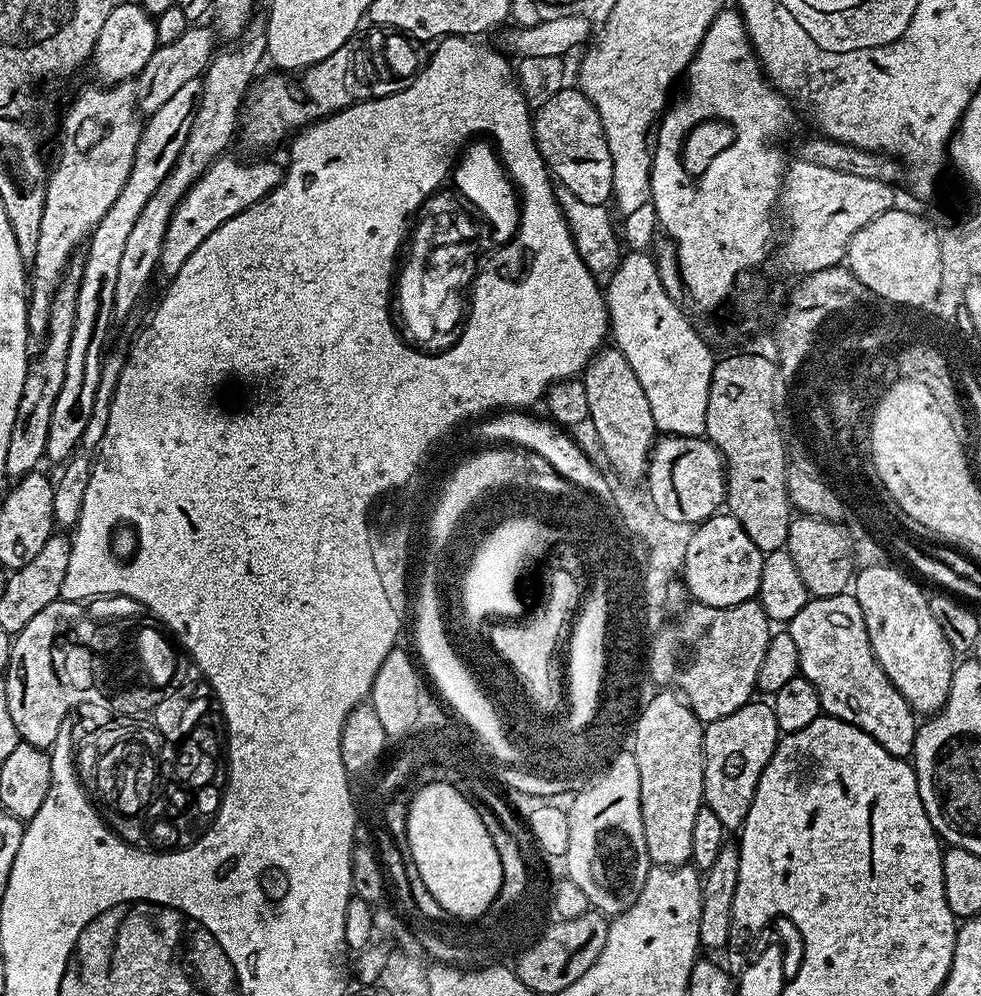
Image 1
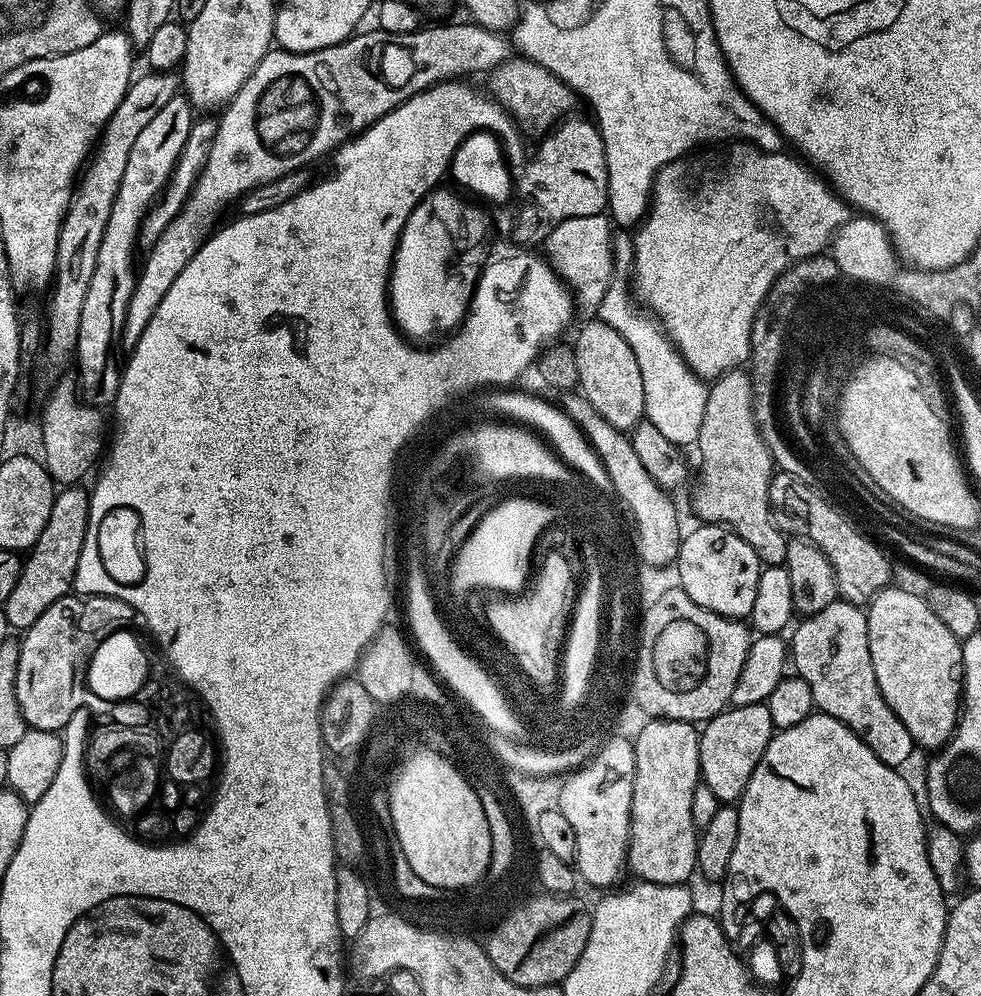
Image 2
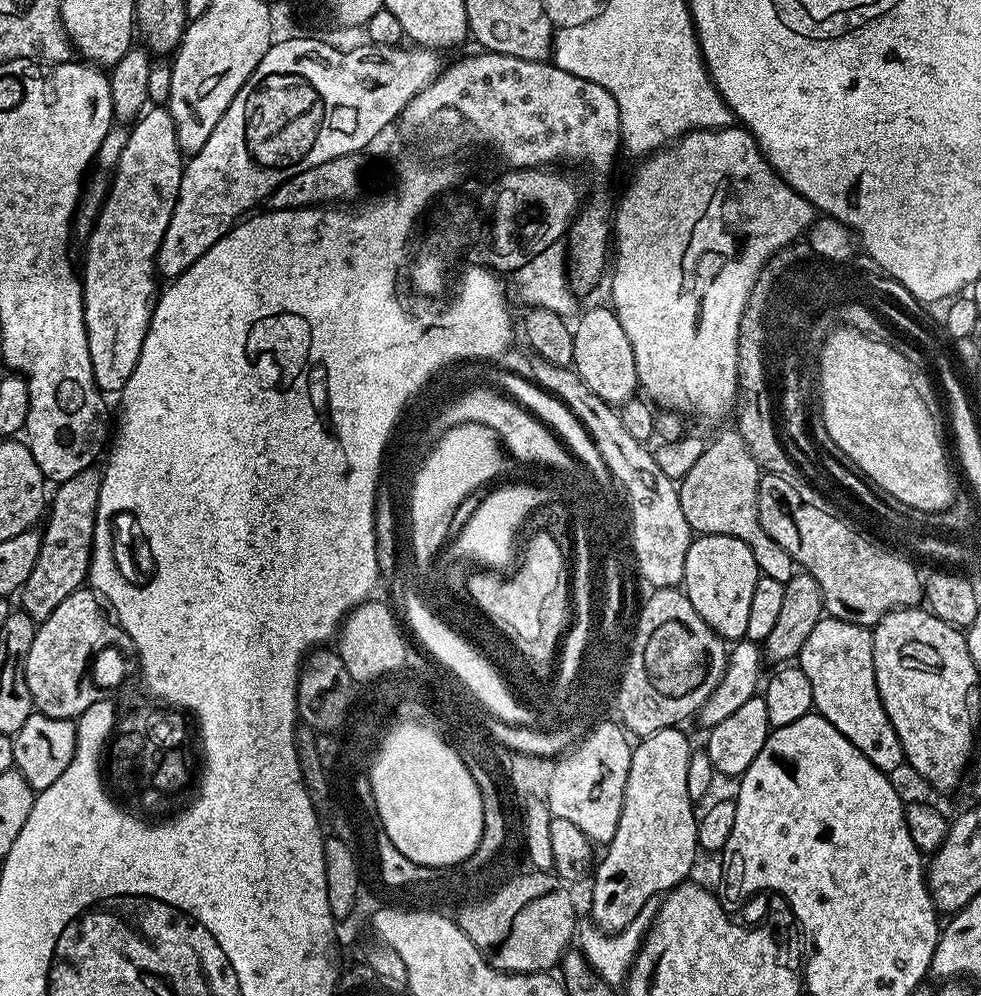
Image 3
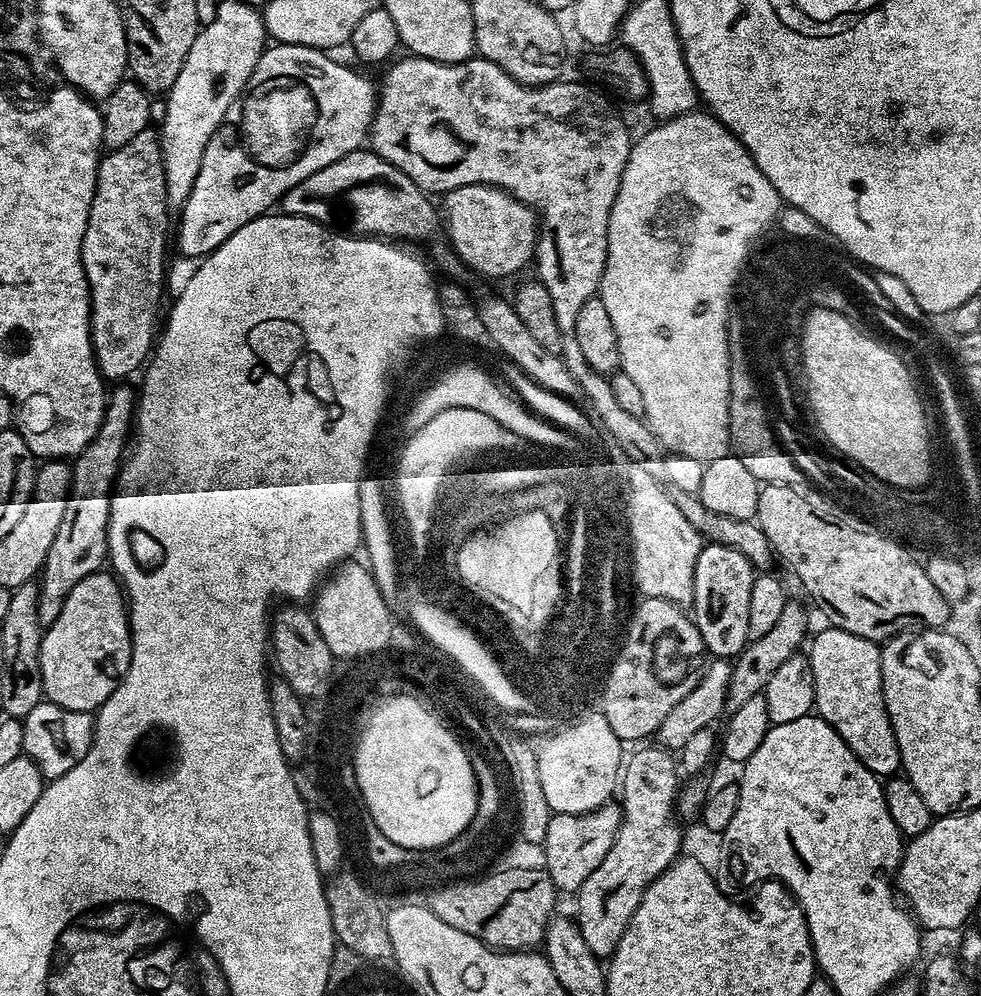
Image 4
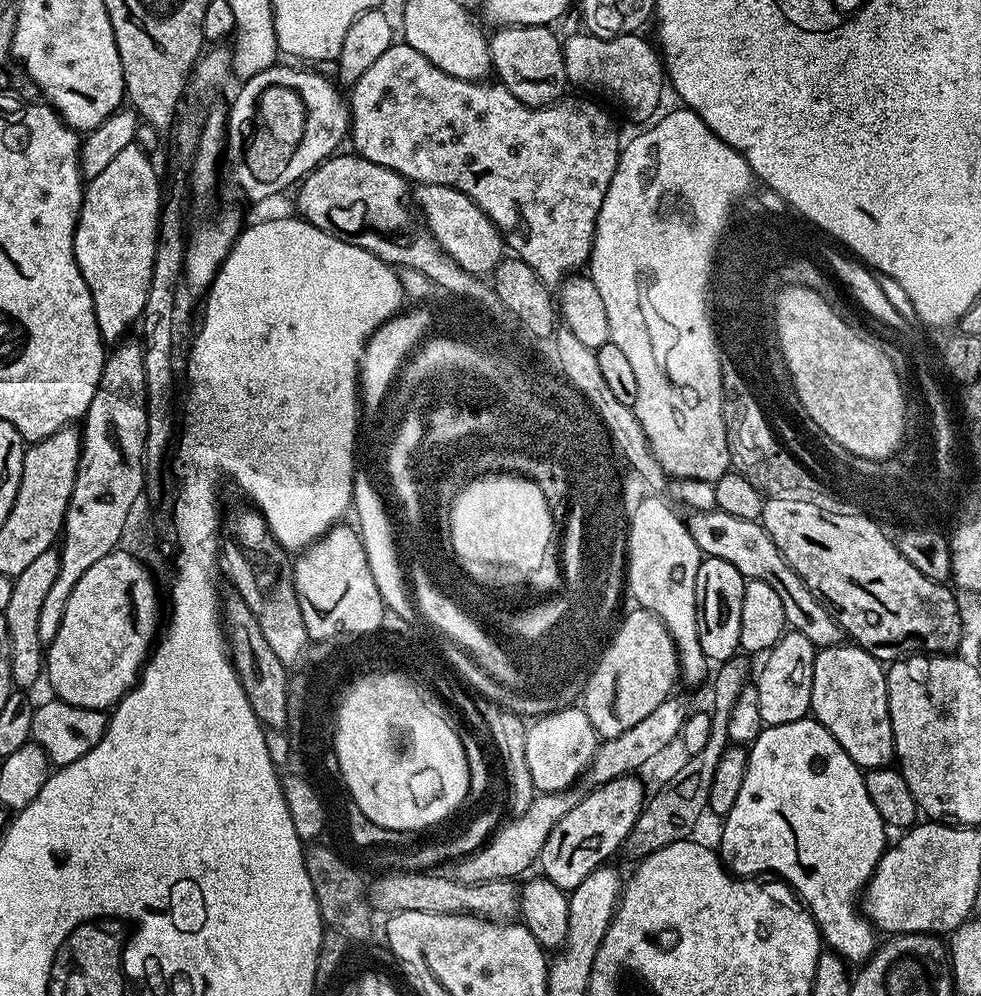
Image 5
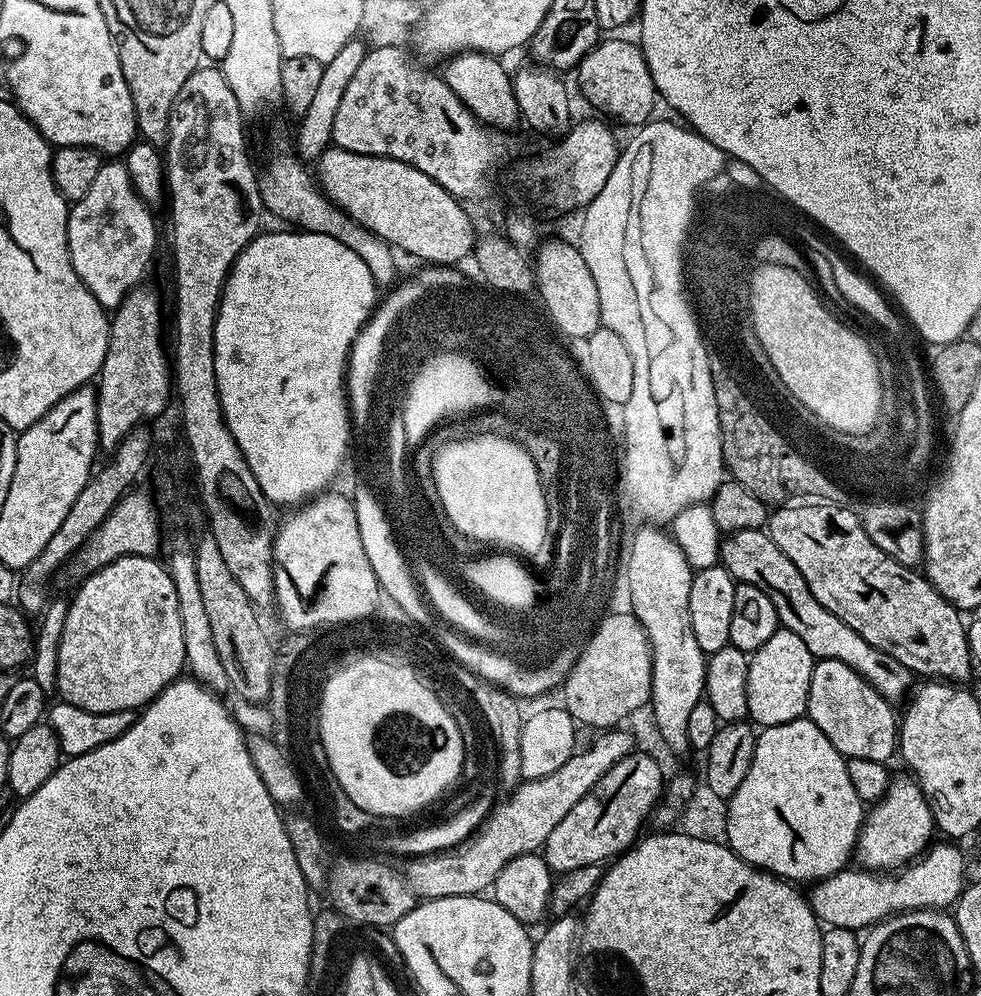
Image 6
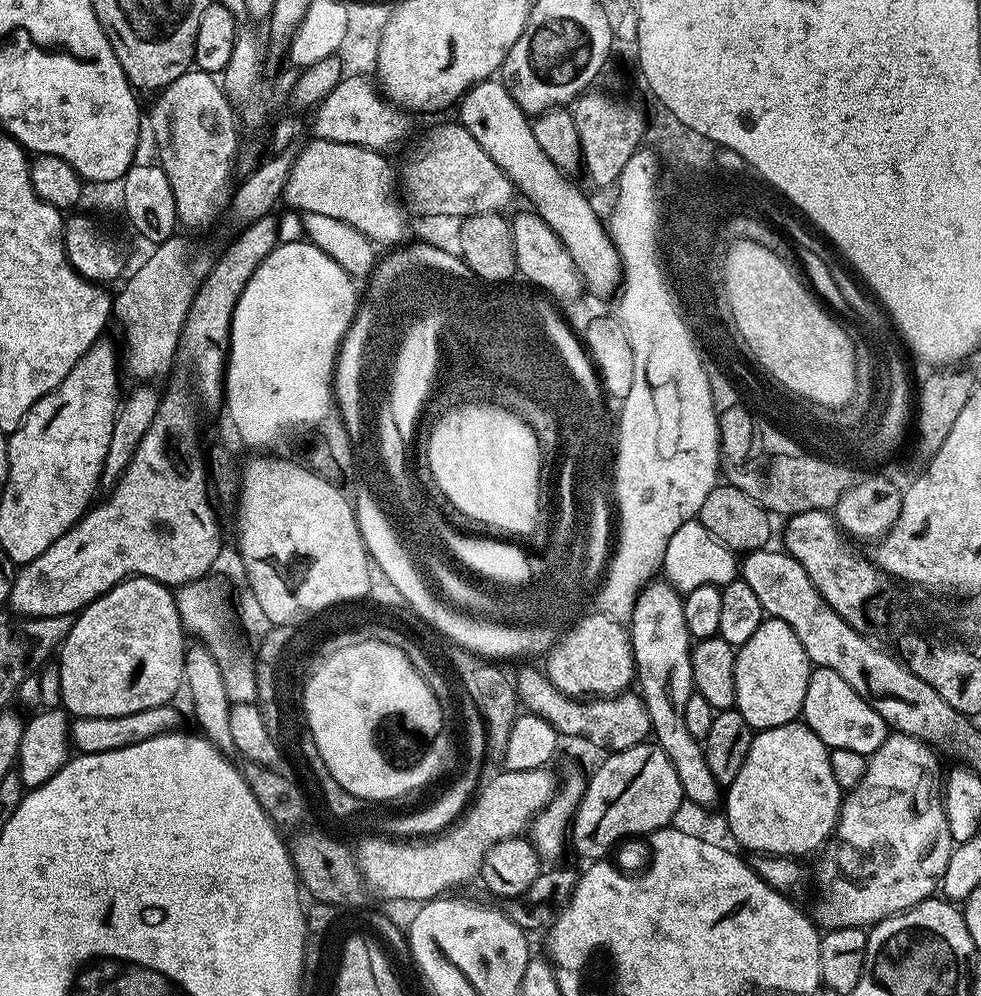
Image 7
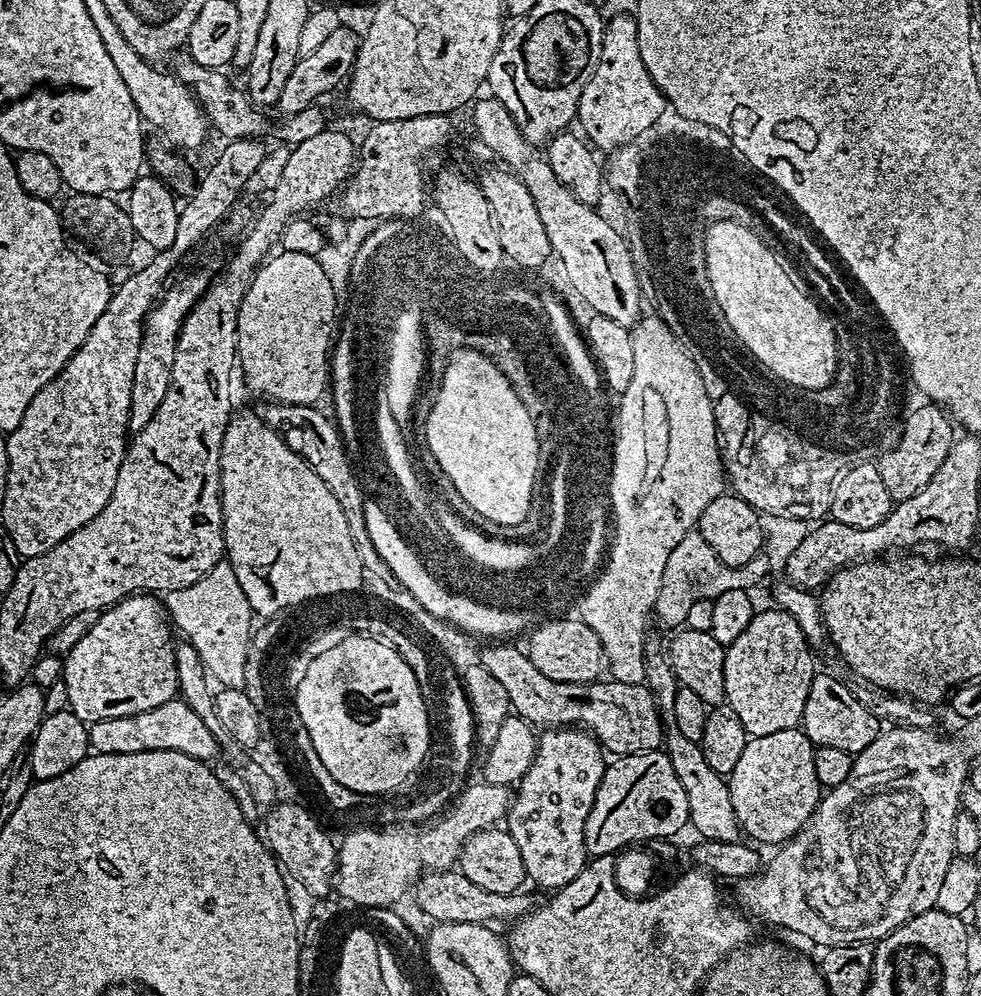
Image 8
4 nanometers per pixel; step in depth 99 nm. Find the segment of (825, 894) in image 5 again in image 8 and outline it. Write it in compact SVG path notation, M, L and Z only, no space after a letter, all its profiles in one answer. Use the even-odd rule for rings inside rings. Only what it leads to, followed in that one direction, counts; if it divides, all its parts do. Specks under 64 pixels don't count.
M800 728L778 730L778 734L762 734L749 739L734 770L726 777L740 831L749 841L779 846L806 823L810 814L814 814L822 795L818 770L814 770L815 753L816 748Z

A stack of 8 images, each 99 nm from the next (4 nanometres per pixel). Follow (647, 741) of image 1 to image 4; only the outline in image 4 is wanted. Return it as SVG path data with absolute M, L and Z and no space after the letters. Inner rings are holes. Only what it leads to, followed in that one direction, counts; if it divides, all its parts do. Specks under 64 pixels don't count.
M648 746L637 747L640 749L629 760L627 757L622 768L622 783L618 788L622 815L618 834L598 870L582 882L574 896L576 925L582 930L586 946L601 958L611 957L618 942L622 942L622 934L634 918L650 882L662 875L682 852L682 824L674 811L678 793L677 761L663 746L644 747Z

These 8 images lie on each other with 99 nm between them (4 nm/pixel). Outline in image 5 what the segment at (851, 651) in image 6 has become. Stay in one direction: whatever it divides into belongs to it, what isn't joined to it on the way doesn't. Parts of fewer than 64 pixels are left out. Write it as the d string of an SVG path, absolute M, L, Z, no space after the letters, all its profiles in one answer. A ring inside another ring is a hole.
M719 510L692 512L689 517L686 520L688 529L704 556L722 558L722 562L730 562L734 570L741 572L745 581L761 580L777 592L783 608L786 609L786 622L791 631L806 634L806 638L810 638L810 642L816 645L817 649L841 643L842 633L838 622L806 586L806 582L798 578L796 571L788 565L778 546L774 546L770 534L759 520L734 518L734 514Z

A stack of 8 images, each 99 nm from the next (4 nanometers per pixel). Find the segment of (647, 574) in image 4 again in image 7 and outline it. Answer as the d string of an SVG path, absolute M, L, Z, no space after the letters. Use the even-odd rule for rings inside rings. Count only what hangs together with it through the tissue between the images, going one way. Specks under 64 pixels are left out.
M656 578L644 585L640 597L630 617L630 635L632 637L632 653L636 663L635 683L640 683L638 695L643 700L646 710L650 714L652 736L655 743L660 745L666 758L670 758L670 766L678 774L678 782L682 782L684 799L706 809L713 807L715 800L722 796L722 785L710 774L710 766L706 766L706 754L701 741L690 735L686 730L686 702L690 702L694 691L692 686L692 645L693 638L688 633L686 614L684 613L684 596L677 592L667 579Z

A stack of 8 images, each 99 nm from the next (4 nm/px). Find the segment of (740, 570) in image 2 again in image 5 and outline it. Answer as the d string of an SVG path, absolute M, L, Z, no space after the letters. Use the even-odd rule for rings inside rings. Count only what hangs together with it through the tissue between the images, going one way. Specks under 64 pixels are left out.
M713 556L701 559L696 587L698 642L702 642L702 654L706 654L709 662L723 662L741 651L742 594L745 583L744 575L734 570L730 562L722 562L722 558Z

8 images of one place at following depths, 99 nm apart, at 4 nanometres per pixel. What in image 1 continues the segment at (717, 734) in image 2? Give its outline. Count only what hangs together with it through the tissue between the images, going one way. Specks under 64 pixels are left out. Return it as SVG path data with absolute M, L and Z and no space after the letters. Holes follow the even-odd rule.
M771 703L743 704L734 714L726 714L726 718L711 721L704 729L704 804L714 810L716 817L722 821L726 830L736 830L741 827L750 810L750 802L754 802L754 790L758 786L758 778L762 778L762 770L766 770L766 762L776 749L776 742L782 733L774 718Z

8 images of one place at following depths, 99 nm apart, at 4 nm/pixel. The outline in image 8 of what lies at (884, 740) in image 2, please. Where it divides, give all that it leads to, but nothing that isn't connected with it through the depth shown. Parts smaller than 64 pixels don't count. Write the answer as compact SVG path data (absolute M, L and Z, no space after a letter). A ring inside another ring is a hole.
M813 675L810 682L810 694L806 694L806 706L804 707L804 718L802 721L802 730L810 738L810 742L816 748L822 746L834 746L838 750L846 750L853 754L866 750L870 742L880 735L882 731L881 721L862 702L858 702L855 691L851 687L847 688L836 676Z

